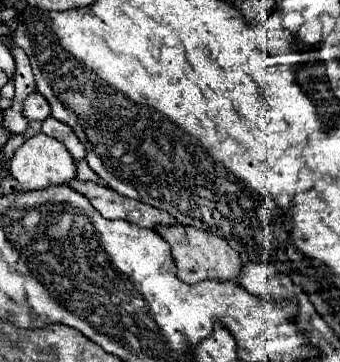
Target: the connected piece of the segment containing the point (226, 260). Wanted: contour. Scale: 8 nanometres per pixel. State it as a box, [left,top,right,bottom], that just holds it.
[155,224,241,284]

